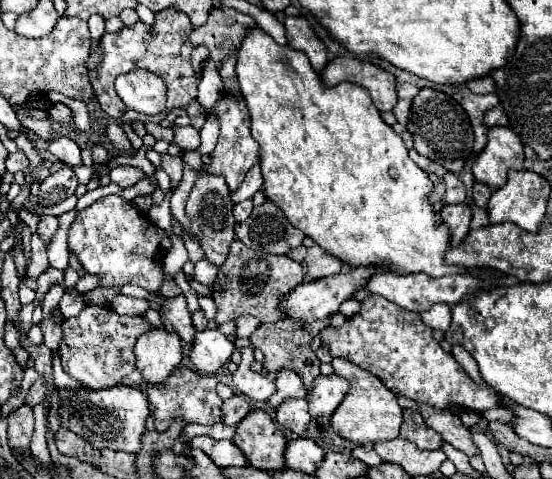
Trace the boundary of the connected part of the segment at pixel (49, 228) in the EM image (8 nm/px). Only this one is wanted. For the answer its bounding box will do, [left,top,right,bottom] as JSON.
[37,215,59,243]

